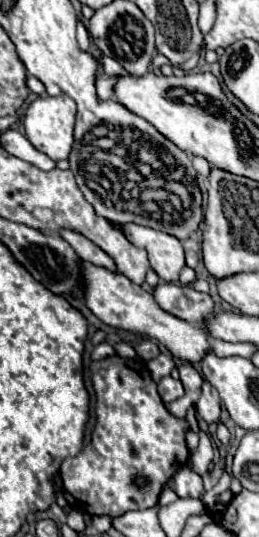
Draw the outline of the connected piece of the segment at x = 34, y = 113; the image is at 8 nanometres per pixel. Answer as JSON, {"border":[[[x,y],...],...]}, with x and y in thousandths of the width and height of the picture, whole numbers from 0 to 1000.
{"border":[[[158,179],[97,209],[89,235],[97,235],[97,253],[104,261],[143,276],[143,279],[181,279],[189,294],[228,302],[259,298],[274,272],[282,272],[282,231],[290,231],[290,186],[259,179]]]}

